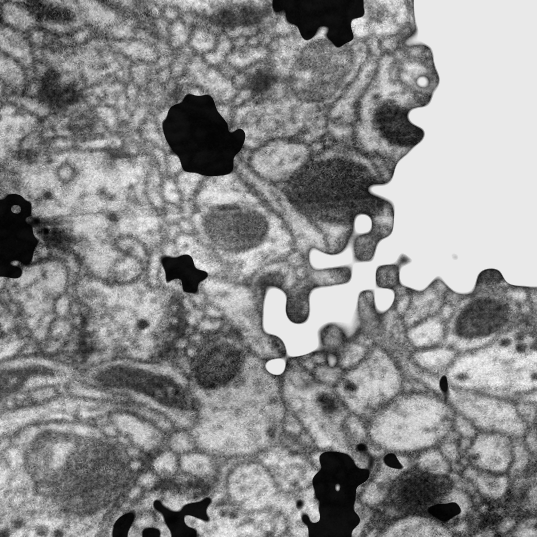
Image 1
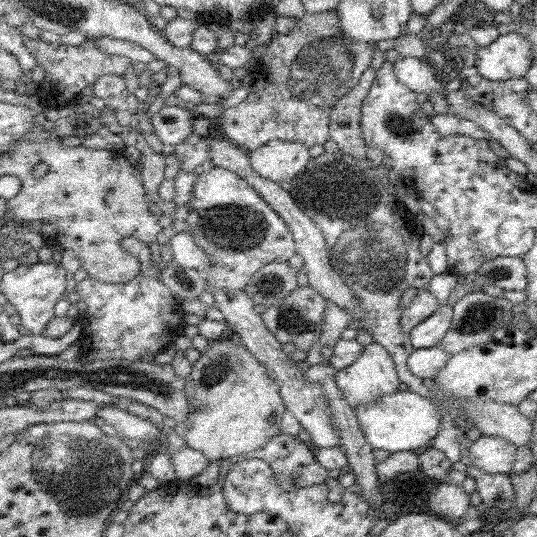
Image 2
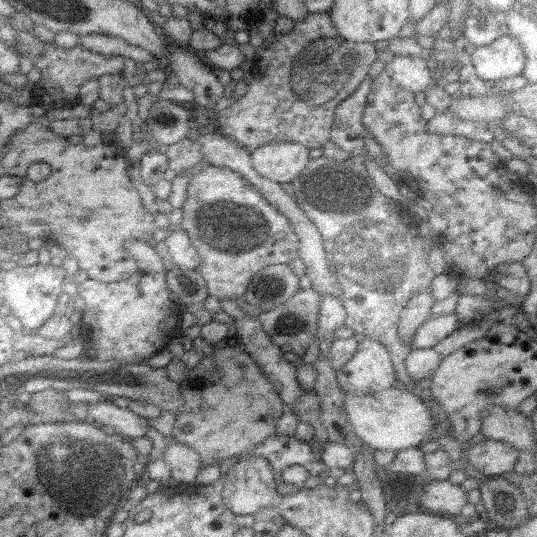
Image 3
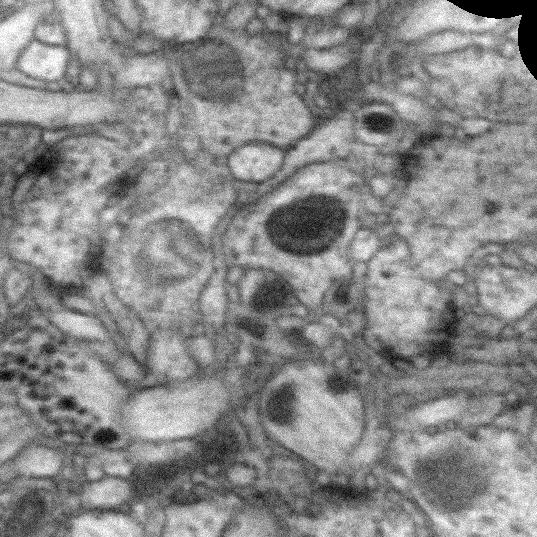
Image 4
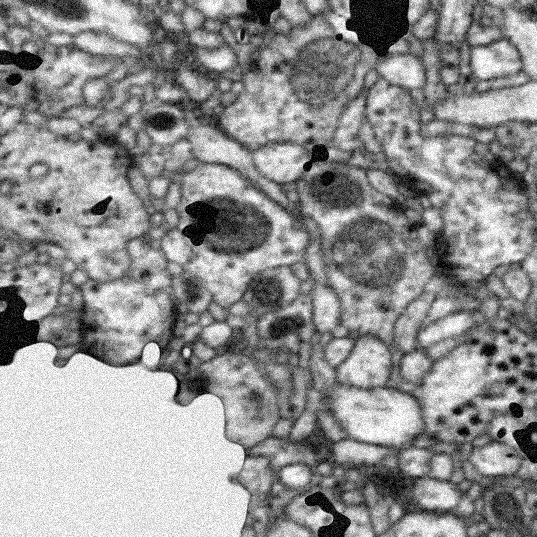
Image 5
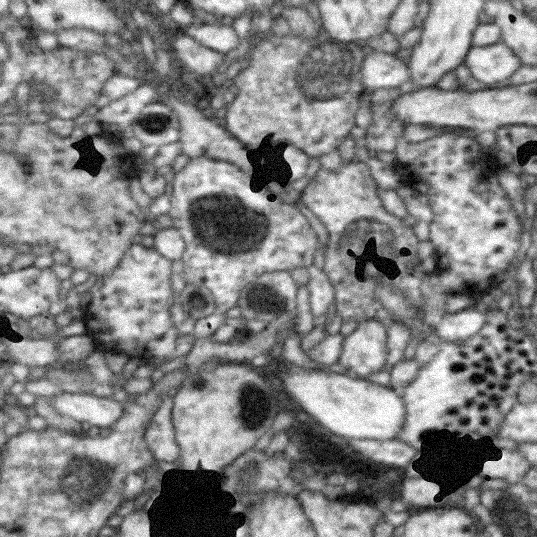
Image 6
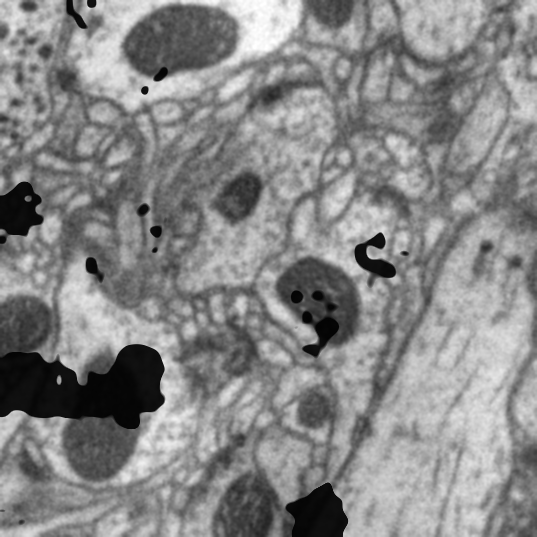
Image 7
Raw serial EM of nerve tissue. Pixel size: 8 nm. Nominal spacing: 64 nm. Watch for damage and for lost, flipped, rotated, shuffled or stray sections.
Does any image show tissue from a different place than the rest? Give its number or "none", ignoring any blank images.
7

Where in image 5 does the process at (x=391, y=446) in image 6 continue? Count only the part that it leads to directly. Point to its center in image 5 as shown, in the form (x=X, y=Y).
(x=346, y=452)

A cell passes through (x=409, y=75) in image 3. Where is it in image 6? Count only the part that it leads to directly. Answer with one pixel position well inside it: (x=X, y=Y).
(x=380, y=71)

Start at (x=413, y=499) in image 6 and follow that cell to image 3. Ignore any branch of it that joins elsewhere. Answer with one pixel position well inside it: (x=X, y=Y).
(x=441, y=498)

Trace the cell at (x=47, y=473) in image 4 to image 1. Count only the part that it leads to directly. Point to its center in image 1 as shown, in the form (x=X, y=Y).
(x=490, y=452)

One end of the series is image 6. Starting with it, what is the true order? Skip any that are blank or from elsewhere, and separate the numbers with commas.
6, 4, 5, 3, 2, 1

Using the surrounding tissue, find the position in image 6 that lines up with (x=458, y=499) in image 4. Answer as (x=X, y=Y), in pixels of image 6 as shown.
(x=78, y=499)

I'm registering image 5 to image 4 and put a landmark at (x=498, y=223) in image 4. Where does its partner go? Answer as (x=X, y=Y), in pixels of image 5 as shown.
(x=38, y=223)

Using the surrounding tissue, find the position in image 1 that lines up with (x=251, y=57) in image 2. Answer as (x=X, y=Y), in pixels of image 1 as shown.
(x=251, y=57)

